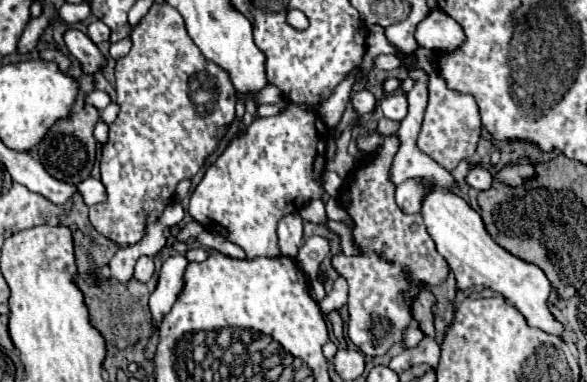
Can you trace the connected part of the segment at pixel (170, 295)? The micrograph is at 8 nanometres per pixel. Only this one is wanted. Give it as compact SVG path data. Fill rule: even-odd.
M172 255L164 261L158 285L150 295L150 311L154 325L162 321L162 317L172 309L178 295L182 293L182 271L186 271L188 265L190 261L186 259L186 255Z

